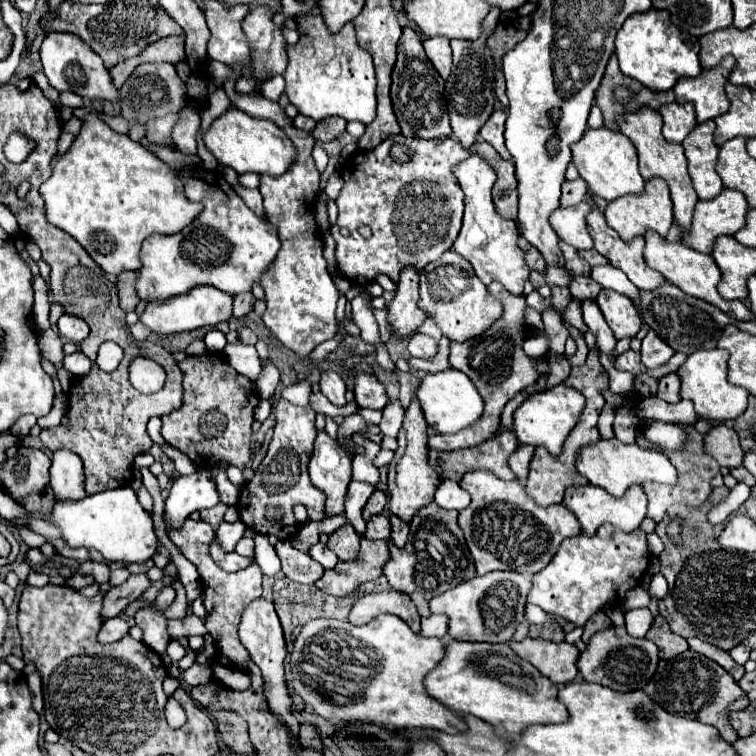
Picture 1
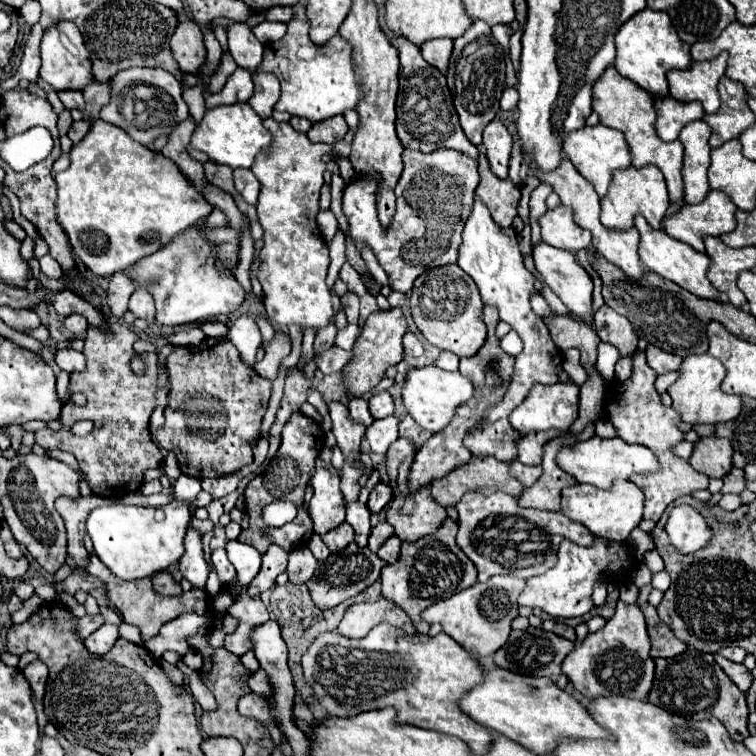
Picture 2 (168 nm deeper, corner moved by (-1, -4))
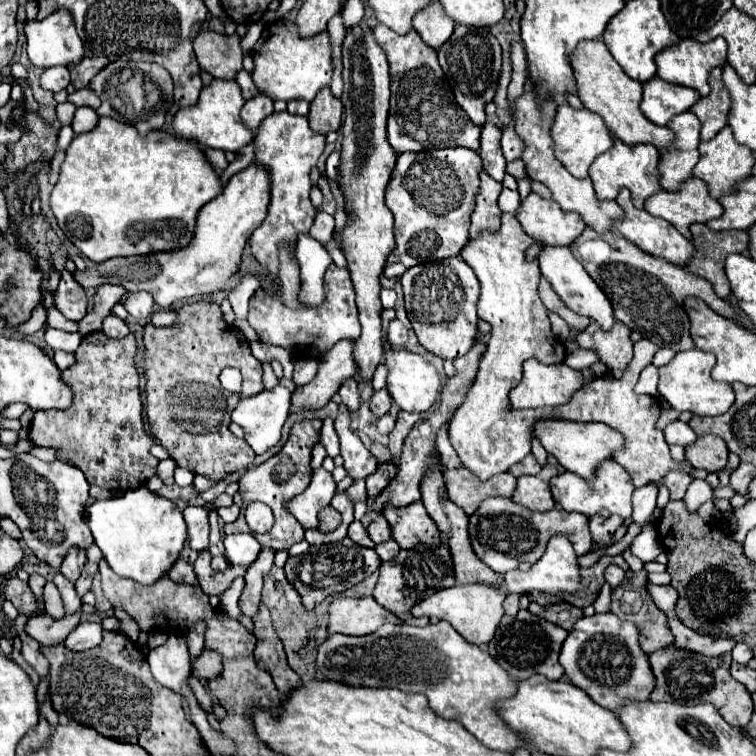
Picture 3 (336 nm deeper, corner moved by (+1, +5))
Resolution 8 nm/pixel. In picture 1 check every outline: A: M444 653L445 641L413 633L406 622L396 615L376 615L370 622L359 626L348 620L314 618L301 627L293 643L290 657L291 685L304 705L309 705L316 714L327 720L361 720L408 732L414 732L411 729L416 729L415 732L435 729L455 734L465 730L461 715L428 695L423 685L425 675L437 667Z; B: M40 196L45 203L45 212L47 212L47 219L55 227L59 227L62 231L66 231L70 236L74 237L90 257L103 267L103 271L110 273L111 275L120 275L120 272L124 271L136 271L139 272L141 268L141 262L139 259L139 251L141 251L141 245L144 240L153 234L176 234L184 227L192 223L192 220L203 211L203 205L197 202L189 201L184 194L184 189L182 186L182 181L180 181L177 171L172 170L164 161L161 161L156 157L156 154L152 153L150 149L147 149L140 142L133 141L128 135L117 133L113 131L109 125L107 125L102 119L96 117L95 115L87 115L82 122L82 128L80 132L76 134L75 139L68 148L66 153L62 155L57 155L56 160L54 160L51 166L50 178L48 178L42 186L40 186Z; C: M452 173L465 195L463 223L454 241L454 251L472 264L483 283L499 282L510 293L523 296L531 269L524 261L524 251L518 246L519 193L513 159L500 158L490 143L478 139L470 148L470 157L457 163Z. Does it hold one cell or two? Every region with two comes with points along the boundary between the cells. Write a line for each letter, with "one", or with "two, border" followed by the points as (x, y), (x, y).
A: one
B: one
C: two, border (473, 148), (492, 167), (496, 175), (491, 189), (495, 210), (502, 217), (515, 221)

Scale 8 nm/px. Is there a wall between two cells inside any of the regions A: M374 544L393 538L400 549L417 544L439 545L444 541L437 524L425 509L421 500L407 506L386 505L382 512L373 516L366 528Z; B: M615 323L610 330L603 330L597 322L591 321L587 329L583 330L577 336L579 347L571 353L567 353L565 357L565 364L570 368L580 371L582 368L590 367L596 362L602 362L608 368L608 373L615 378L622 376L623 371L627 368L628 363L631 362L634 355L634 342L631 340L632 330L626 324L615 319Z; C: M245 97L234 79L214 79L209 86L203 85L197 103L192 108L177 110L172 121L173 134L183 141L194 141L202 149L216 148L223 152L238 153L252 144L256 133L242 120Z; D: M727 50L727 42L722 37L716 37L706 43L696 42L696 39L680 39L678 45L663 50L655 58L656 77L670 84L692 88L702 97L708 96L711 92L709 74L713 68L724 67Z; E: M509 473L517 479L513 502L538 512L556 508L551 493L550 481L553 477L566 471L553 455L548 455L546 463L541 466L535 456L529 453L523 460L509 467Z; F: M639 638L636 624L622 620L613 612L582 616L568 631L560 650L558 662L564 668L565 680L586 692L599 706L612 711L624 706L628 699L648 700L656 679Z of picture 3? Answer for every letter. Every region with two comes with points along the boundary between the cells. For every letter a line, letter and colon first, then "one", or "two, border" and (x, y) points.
A: two, border (382, 512), (390, 526), (392, 537)
B: two, border (580, 348), (592, 349), (598, 354), (600, 361)
C: one
D: one
E: two, border (542, 466), (537, 473), (518, 478)
F: one

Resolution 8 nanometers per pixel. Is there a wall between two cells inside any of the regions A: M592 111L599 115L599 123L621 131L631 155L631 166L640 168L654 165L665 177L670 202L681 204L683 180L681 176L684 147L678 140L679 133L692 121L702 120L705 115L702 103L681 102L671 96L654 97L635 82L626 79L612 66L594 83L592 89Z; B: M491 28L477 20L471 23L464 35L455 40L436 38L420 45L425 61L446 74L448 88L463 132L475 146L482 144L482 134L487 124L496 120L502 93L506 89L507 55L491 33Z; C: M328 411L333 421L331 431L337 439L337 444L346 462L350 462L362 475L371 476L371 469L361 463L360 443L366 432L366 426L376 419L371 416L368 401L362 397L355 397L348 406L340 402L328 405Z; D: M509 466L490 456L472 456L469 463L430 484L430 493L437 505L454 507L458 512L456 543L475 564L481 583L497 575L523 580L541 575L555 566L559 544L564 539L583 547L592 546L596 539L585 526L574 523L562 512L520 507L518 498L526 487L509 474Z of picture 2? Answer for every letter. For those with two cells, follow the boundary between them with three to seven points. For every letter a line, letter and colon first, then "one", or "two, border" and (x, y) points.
A: two, border (655, 97), (652, 104), (655, 113), (654, 131), (662, 140), (677, 140)
B: two, border (454, 40), (452, 51), (448, 58), (446, 73)
C: two, border (348, 406), (349, 416), (354, 421), (366, 425)
D: two, border (517, 498), (506, 492), (494, 491), (491, 494), (482, 494), (469, 490), (454, 507)

